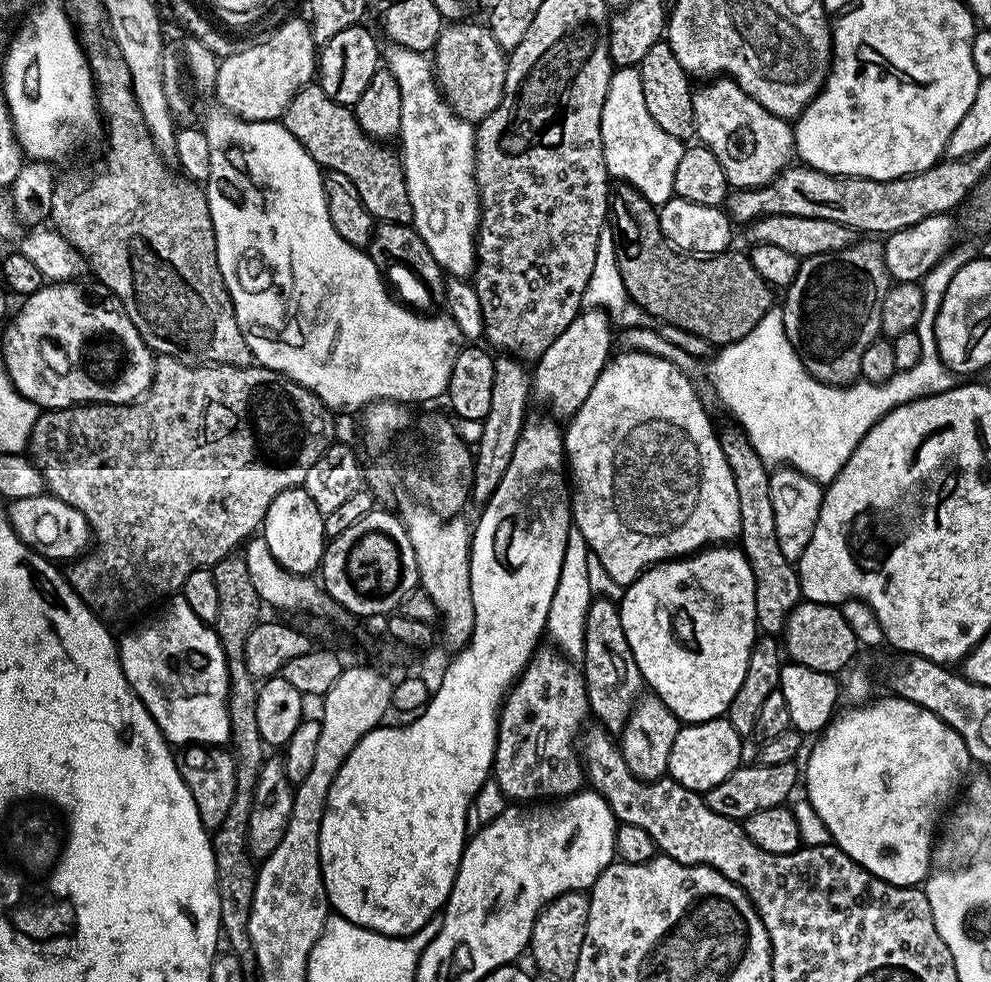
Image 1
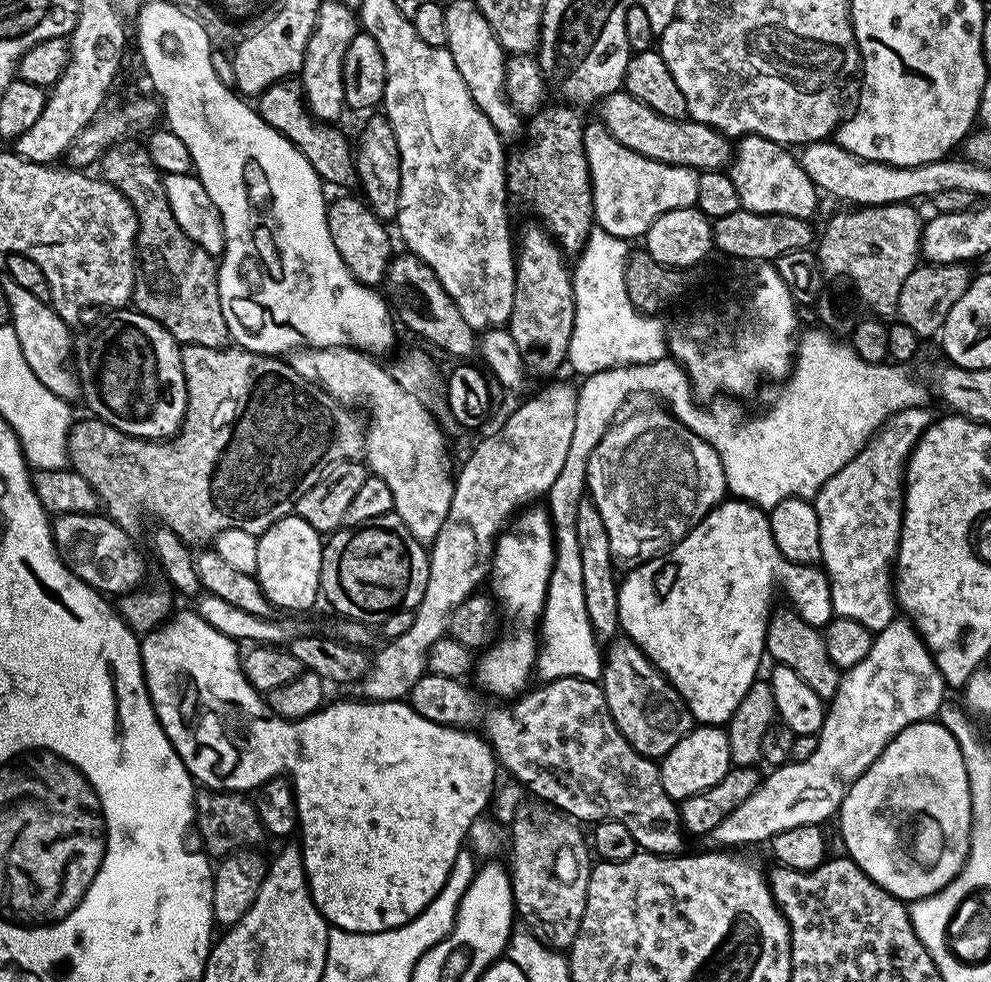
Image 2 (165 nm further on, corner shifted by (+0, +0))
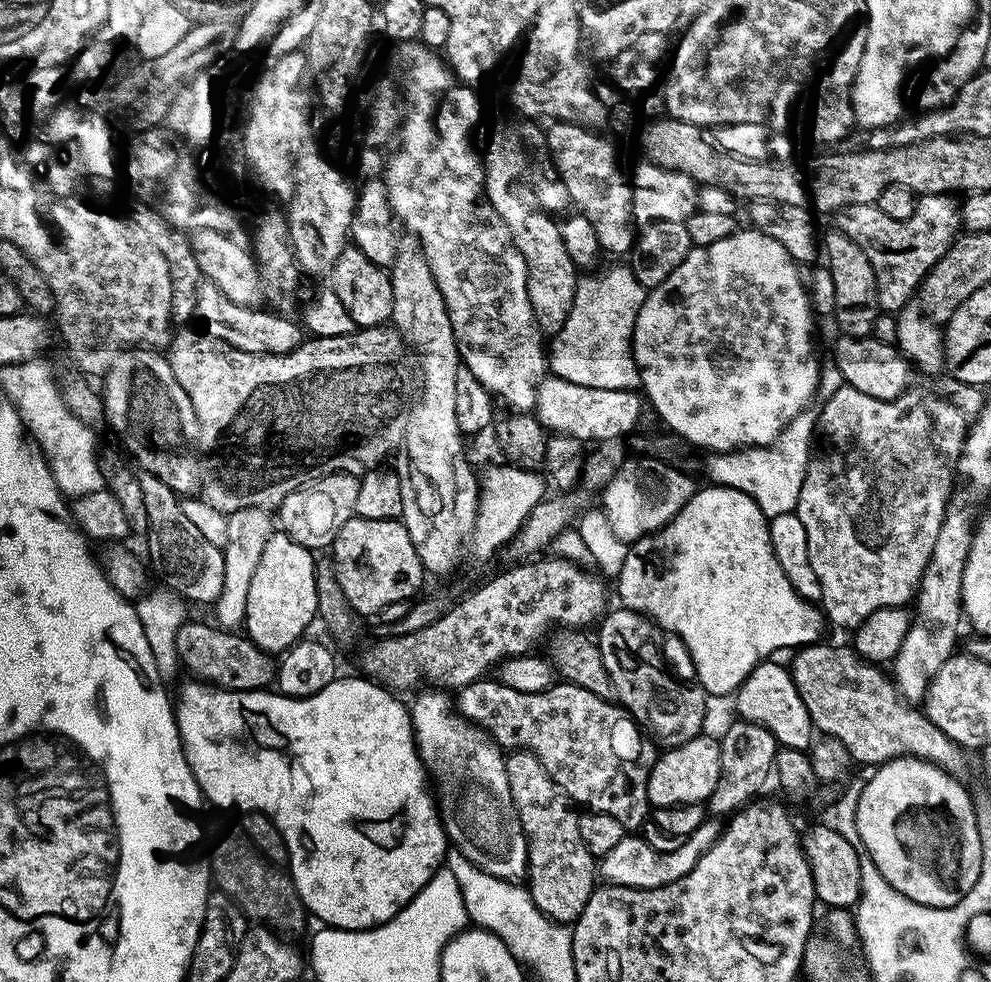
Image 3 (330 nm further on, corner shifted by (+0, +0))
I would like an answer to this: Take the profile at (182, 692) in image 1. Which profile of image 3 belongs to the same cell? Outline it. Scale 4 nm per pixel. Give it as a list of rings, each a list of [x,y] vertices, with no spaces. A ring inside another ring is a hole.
[[[363,675],[344,676],[331,680],[322,690],[313,696],[286,696],[272,690],[255,692],[231,692],[229,688],[209,686],[203,682],[188,682],[174,696],[176,725],[180,731],[180,741],[184,747],[184,756],[190,770],[200,787],[201,797],[216,808],[237,808],[240,814],[245,812],[264,812],[274,822],[282,834],[288,851],[287,871],[292,878],[300,901],[305,909],[312,912],[325,925],[346,932],[362,932],[365,928],[377,928],[390,922],[424,889],[426,882],[445,863],[445,853],[450,845],[444,834],[444,825],[440,823],[437,801],[430,791],[426,779],[426,769],[416,750],[416,737],[412,731],[410,712],[399,704],[397,697],[383,684],[369,680]]]

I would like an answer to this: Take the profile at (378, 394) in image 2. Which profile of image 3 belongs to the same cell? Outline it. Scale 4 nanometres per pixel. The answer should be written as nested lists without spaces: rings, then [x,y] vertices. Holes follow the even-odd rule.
[[[204,282],[198,288],[198,316],[204,319],[203,327],[214,338],[222,338],[222,342],[230,342],[238,350],[246,350],[263,356],[285,356],[295,351],[306,339],[306,332],[299,323],[287,320],[284,316],[275,316],[272,312],[264,312],[260,308],[238,306],[238,302],[230,302],[218,286]]]

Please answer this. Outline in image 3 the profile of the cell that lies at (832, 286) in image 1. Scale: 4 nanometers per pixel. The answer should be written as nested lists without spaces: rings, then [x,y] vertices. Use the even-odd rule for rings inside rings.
[[[952,194],[942,196],[925,196],[919,201],[916,215],[909,220],[899,220],[881,210],[879,204],[859,204],[843,209],[839,213],[839,231],[845,232],[850,238],[866,250],[870,262],[874,266],[874,274],[878,282],[878,296],[880,307],[885,313],[899,314],[913,303],[918,289],[924,282],[924,277],[938,263],[956,242],[957,236],[962,232],[962,204]]]

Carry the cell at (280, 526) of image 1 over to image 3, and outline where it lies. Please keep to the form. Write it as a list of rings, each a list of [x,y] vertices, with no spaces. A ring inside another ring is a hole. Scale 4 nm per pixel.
[[[276,530],[262,549],[262,558],[258,558],[258,566],[254,569],[254,578],[250,578],[250,594],[246,594],[246,614],[244,615],[243,631],[249,640],[269,654],[282,654],[292,647],[304,632],[317,619],[316,606],[318,596],[315,590],[316,560],[306,546],[294,542],[285,532]]]

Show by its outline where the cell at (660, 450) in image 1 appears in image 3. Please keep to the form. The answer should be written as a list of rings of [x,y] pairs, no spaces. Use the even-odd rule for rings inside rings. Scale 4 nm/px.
[[[633,455],[625,461],[602,491],[602,510],[614,534],[626,542],[635,542],[643,536],[651,536],[659,528],[665,528],[680,513],[682,506],[690,502],[692,493],[697,491],[698,484],[686,473],[675,464],[650,456]]]

